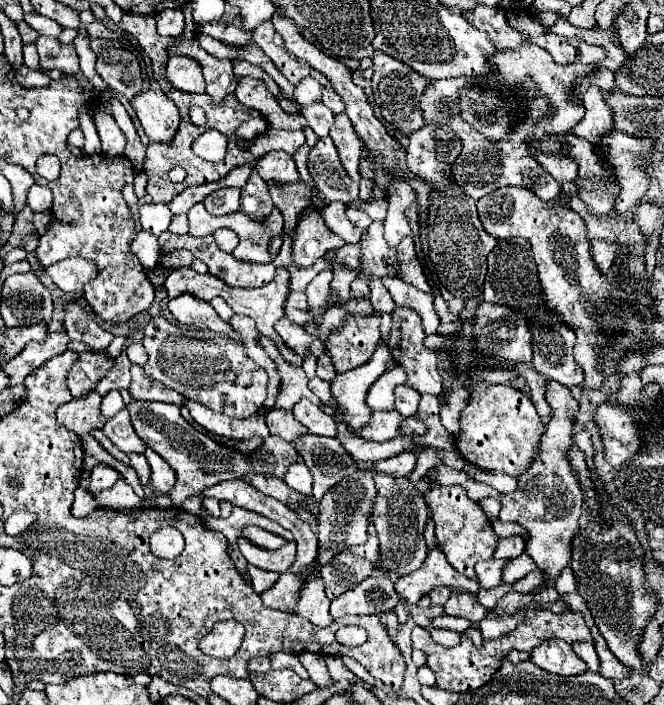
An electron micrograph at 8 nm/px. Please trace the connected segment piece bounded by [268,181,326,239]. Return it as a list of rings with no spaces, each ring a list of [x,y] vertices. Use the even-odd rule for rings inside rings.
[[[268,181],[268,187],[276,209],[280,209],[284,217],[284,235],[288,235],[290,239],[294,239],[296,225],[306,211],[318,211],[318,215],[322,215],[326,207],[322,197],[312,191],[306,181],[296,181],[288,185],[276,185],[276,181]]]

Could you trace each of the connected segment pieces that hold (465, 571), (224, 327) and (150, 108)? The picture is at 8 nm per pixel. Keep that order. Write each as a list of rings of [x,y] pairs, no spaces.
[[[432,485],[425,495],[425,500],[432,511],[432,519],[436,525],[438,547],[446,553],[448,563],[458,573],[466,577],[476,577],[474,565],[482,559],[492,559],[498,545],[498,535],[494,533],[488,517],[484,517],[484,511],[480,509],[480,505],[474,505],[472,501],[468,501],[462,487]]]
[[[182,295],[182,297],[170,299],[168,309],[170,309],[174,321],[180,325],[192,325],[198,329],[210,329],[210,331],[226,333],[226,335],[232,333],[232,327],[218,317],[218,313],[212,309],[210,303],[198,301],[192,295]]]
[[[150,87],[148,91],[138,93],[130,99],[130,105],[136,111],[136,117],[144,133],[154,143],[172,141],[180,125],[180,113],[176,105],[162,93],[160,87]]]

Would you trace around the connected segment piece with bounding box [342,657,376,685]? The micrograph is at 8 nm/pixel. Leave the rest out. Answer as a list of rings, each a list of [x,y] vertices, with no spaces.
[[[342,657],[342,661],[344,661],[344,665],[346,665],[358,679],[362,679],[364,683],[368,683],[368,685],[374,685],[374,683],[376,683],[374,677],[372,677],[372,675],[358,663],[358,661],[354,661],[352,657]]]

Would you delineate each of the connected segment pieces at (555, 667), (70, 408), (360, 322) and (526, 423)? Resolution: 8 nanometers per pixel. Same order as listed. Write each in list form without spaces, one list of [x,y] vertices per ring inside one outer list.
[[[550,639],[538,645],[530,653],[530,661],[548,673],[564,675],[564,677],[580,675],[588,671],[586,663],[572,651],[572,647],[560,639]]]
[[[98,393],[72,399],[58,409],[58,423],[72,429],[78,435],[88,435],[94,429],[102,429],[107,422],[100,410],[102,398]]]
[[[348,315],[344,323],[330,333],[324,347],[330,353],[336,373],[364,365],[380,341],[380,315]]]
[[[468,383],[464,387],[470,399],[460,413],[460,433],[456,435],[460,455],[468,463],[488,471],[502,471],[514,477],[522,475],[532,465],[536,453],[540,453],[540,437],[544,433],[544,423],[538,421],[530,397],[508,385]]]

